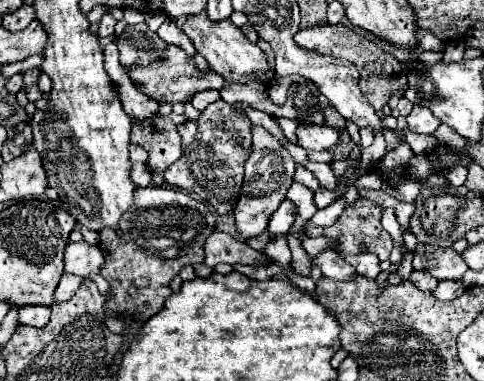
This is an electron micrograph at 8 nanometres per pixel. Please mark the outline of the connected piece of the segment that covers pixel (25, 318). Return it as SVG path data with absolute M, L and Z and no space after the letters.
M30 305L26 309L18 309L18 321L22 325L32 325L32 327L46 327L50 321L50 307L40 307L40 305Z

